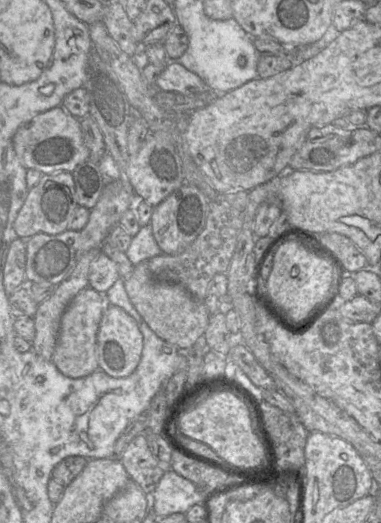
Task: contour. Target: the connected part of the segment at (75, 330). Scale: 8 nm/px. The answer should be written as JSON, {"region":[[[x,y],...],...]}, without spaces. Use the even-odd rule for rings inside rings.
{"region":[[[91,286],[81,290],[67,306],[61,318],[58,340],[52,357],[52,361],[63,375],[82,378],[99,369],[96,342],[103,312],[102,298]]]}

